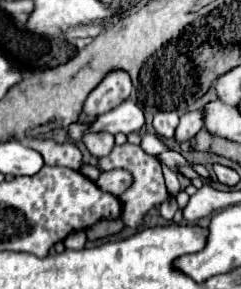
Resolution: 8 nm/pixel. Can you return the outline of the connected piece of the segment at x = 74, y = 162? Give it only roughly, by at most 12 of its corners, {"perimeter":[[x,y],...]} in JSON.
{"perimeter":[[33,138],[47,166],[79,170],[83,154],[73,142]]}

